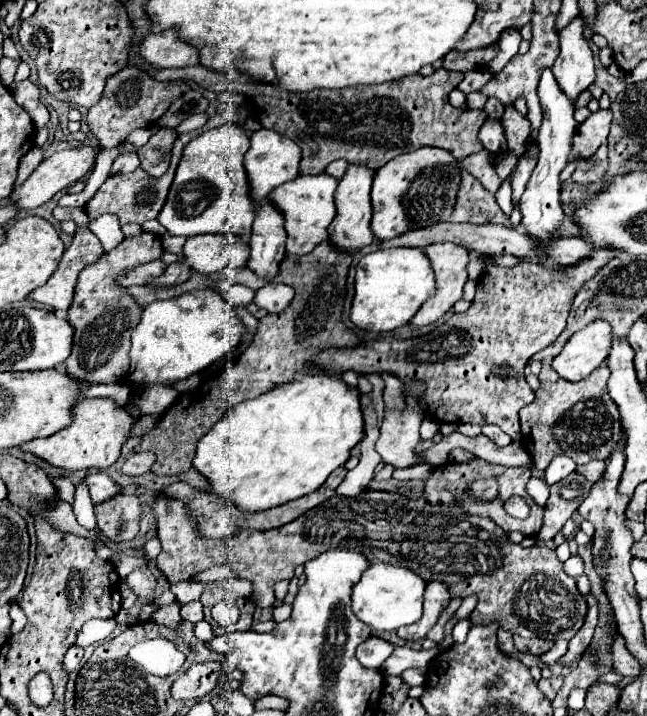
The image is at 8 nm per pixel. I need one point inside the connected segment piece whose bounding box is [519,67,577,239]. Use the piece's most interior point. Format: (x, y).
(542, 213)

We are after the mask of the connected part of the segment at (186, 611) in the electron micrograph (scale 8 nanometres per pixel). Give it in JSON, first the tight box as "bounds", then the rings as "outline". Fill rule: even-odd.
{"bounds":[181,601,203,623],"outline":[[[191,601],[191,603],[181,605],[181,617],[191,621],[191,623],[201,621],[203,619],[203,605],[201,605],[201,601]]]}

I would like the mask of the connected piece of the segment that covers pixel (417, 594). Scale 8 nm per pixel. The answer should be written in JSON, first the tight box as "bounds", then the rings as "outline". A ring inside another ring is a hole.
{"bounds":[353,563,425,631],"outline":[[[377,563],[371,565],[359,583],[353,587],[353,611],[355,615],[367,623],[373,629],[379,631],[395,631],[403,625],[411,625],[421,617],[421,605],[423,605],[423,591],[425,591],[425,581],[419,579],[413,571],[397,565],[385,565]]]}

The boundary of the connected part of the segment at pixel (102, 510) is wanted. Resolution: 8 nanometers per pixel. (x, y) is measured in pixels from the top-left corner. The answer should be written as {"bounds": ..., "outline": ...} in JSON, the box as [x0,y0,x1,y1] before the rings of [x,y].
{"bounds":[95,493,143,541],"outline":[[[119,493],[107,503],[95,505],[97,529],[111,541],[129,541],[139,531],[139,515],[143,507],[137,495]]]}

